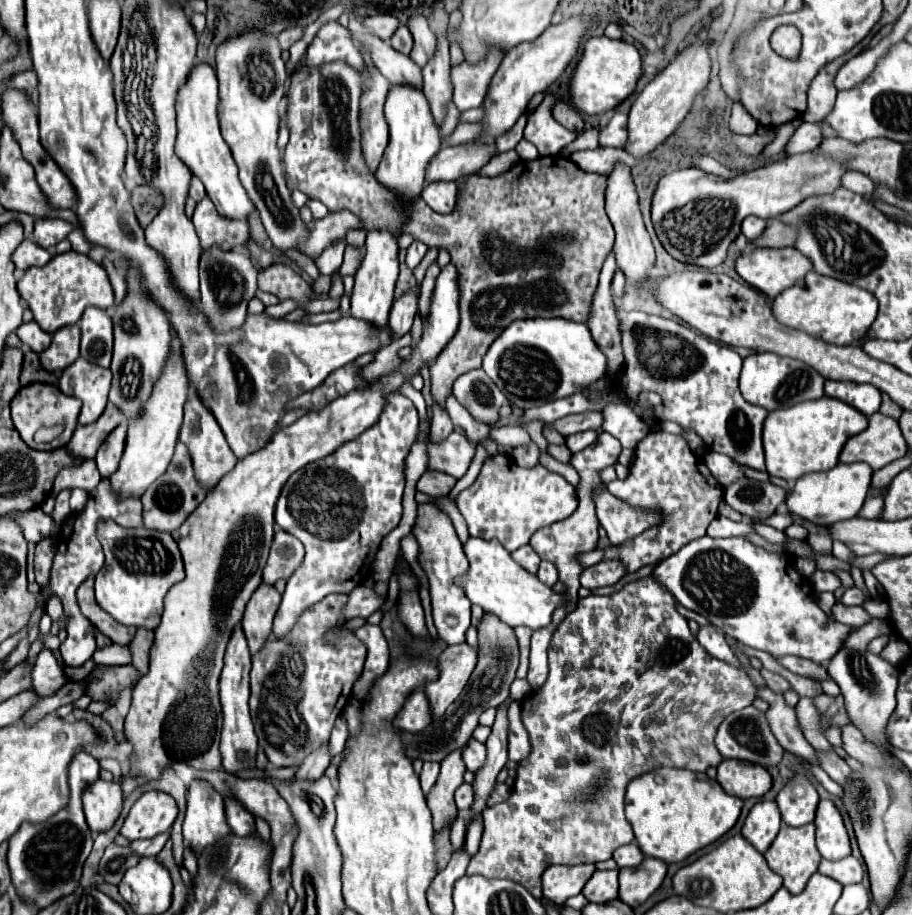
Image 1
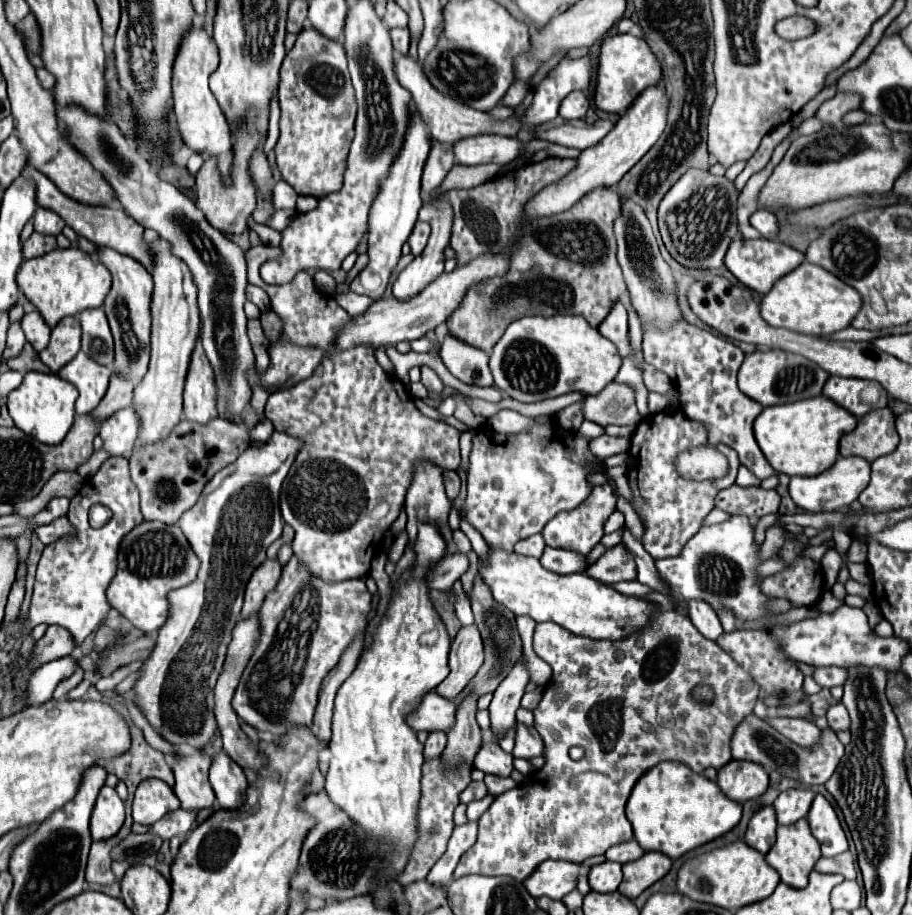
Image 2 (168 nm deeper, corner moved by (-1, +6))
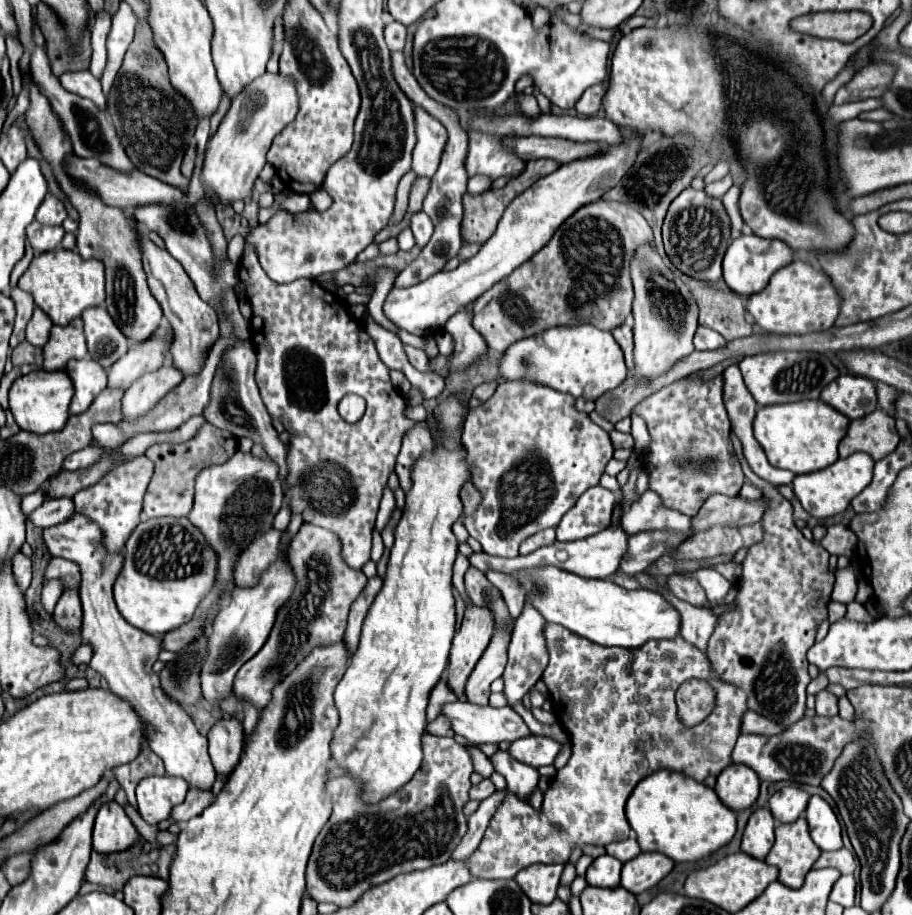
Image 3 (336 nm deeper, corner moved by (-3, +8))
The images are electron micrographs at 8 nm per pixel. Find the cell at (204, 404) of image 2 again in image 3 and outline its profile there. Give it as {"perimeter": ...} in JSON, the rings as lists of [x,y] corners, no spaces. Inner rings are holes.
{"perimeter":[[[137,228],[137,240],[141,246],[143,268],[145,268],[145,274],[149,280],[151,294],[155,296],[159,306],[163,308],[163,316],[167,318],[167,322],[171,324],[173,334],[175,334],[171,350],[169,350],[173,366],[179,368],[183,372],[183,376],[195,376],[203,370],[203,366],[207,362],[207,354],[219,338],[215,310],[211,310],[211,306],[207,306],[199,298],[197,290],[195,290],[191,278],[187,278],[187,272],[183,270],[183,266],[167,250],[155,246],[143,228]]]}

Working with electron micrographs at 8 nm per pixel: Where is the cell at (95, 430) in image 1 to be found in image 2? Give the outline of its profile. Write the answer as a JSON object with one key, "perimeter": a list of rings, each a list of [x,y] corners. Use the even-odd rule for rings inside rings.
{"perimeter":[[[113,372],[109,388],[107,388],[107,394],[99,402],[99,406],[93,410],[93,414],[99,420],[105,420],[113,412],[117,412],[119,408],[129,406],[131,400],[133,400],[133,388],[135,388],[135,382],[125,380],[125,376],[117,376],[117,372]]]}

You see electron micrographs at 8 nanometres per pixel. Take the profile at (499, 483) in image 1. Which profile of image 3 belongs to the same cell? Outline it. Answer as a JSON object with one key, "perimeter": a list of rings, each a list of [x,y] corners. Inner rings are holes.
{"perimeter":[[[501,382],[487,402],[469,410],[463,428],[463,446],[467,462],[471,462],[471,482],[483,496],[477,510],[463,518],[463,524],[483,546],[483,552],[503,558],[517,556],[519,544],[525,538],[545,528],[555,528],[579,496],[599,484],[607,462],[613,458],[609,434],[593,424],[587,414],[575,410],[571,394],[529,382]]]}

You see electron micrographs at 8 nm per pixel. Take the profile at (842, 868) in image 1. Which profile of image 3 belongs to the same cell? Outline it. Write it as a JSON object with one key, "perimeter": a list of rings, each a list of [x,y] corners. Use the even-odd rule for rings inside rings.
{"perimeter":[[[841,848],[835,852],[823,852],[813,866],[815,868],[837,868],[841,874],[853,874],[857,868],[857,862],[847,848]]]}

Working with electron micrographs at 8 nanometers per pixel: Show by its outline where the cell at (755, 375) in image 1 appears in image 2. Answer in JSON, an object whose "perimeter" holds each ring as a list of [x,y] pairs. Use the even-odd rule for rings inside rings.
{"perimeter":[[[775,348],[767,352],[753,352],[743,360],[739,370],[739,390],[761,406],[775,406],[819,396],[827,378],[829,374],[805,356]]]}

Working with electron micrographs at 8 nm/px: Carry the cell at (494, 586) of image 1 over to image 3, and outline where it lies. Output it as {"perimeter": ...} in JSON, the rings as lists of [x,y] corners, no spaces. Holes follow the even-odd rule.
{"perimeter":[[[535,566],[511,574],[521,586],[533,592],[533,608],[547,620],[565,626],[601,646],[639,648],[649,640],[675,638],[679,632],[679,612],[653,590],[625,590],[611,580],[589,580],[555,566]]]}

